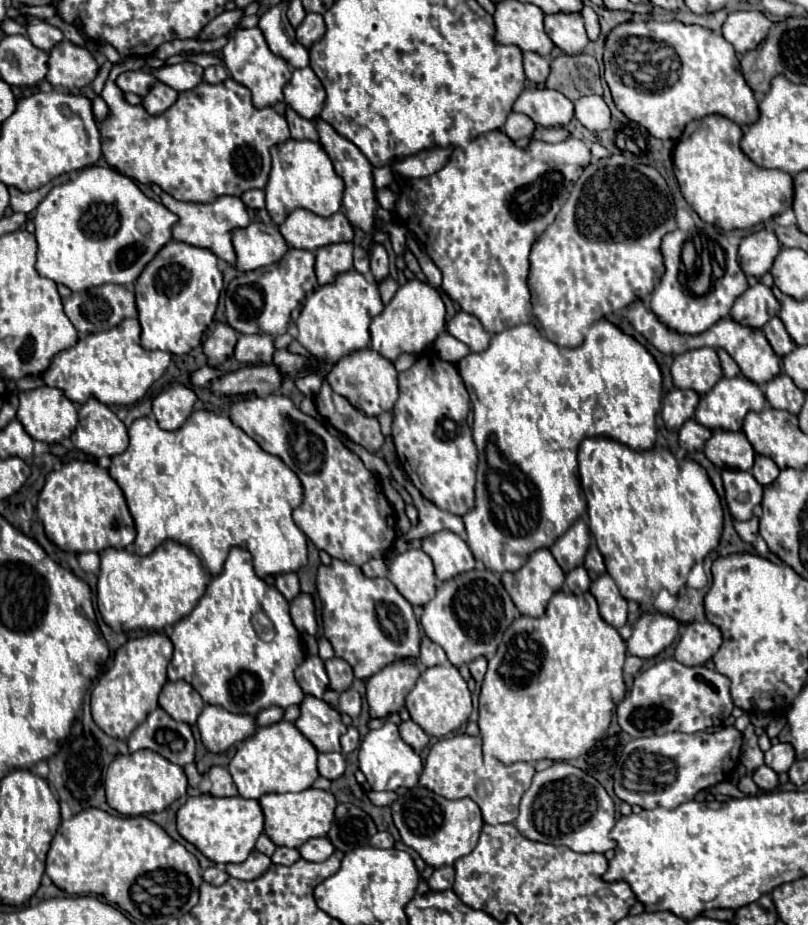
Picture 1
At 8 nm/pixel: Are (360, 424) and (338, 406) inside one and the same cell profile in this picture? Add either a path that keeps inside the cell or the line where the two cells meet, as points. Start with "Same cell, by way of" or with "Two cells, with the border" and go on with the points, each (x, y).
Same cell, by way of (350, 415)

